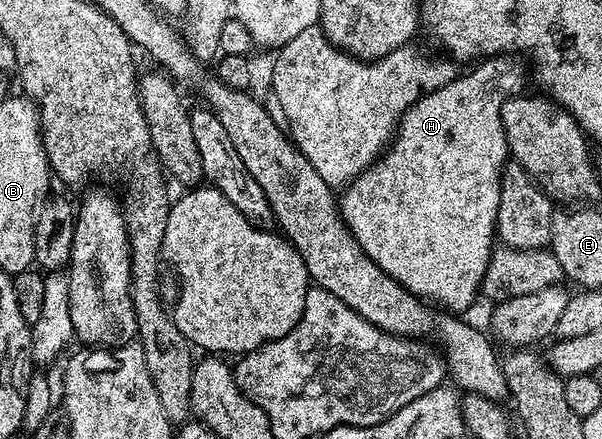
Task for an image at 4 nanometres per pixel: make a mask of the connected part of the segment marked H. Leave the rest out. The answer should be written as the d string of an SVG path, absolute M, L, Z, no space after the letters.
M491 56L481 59L467 72L459 73L458 77L440 88L426 94L413 106L404 117L398 121L398 129L394 131L394 137L386 147L381 158L373 162L359 178L355 178L349 186L340 194L340 207L343 220L347 224L356 243L363 249L372 261L380 266L394 281L398 281L404 289L408 289L422 300L431 303L439 302L450 310L466 310L477 299L480 287L484 280L484 272L488 268L490 255L496 249L496 231L498 229L498 209L500 208L500 184L502 183L502 169L508 165L510 149L506 143L506 133L502 123L502 109L508 98L521 95L522 90L522 66L521 61L510 56Z

